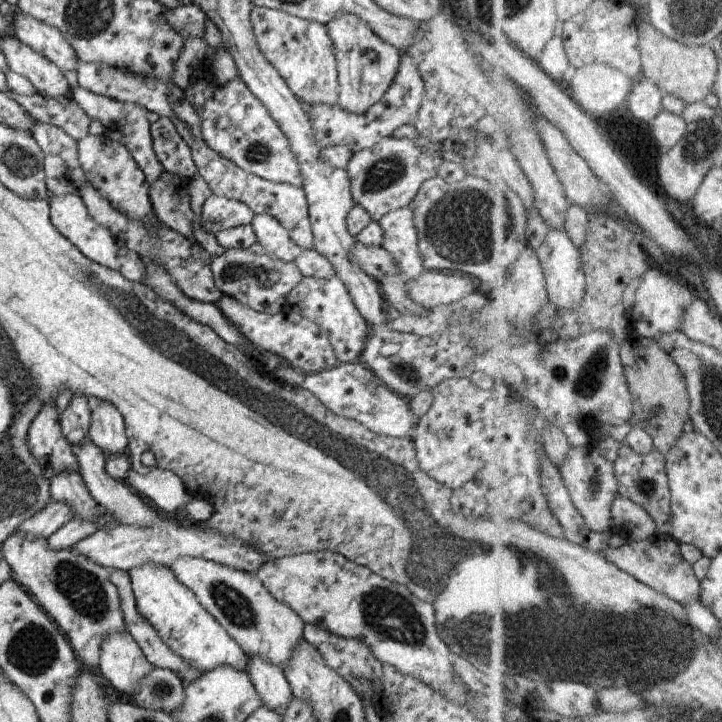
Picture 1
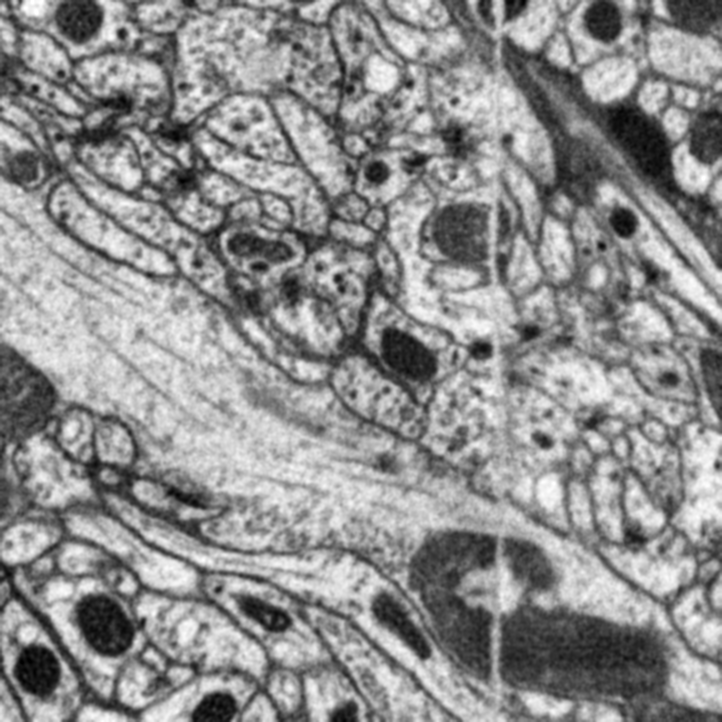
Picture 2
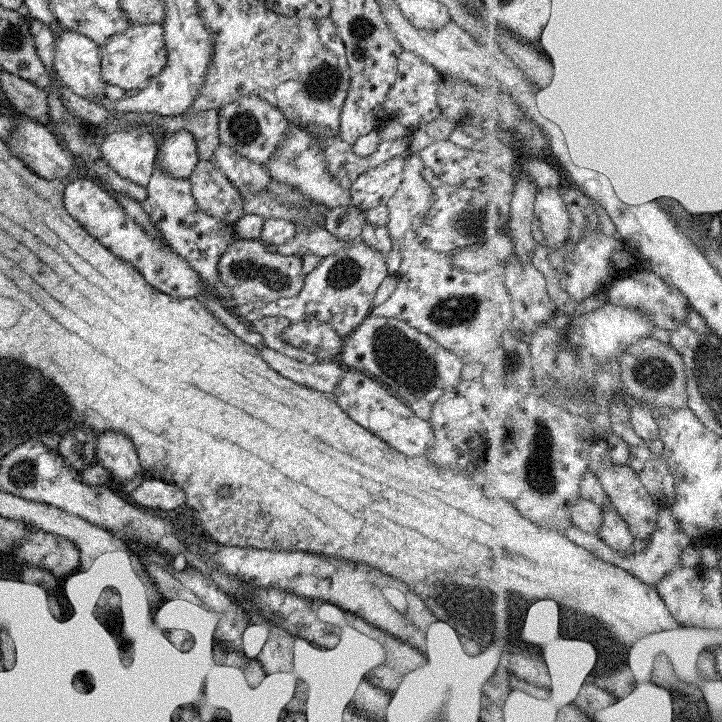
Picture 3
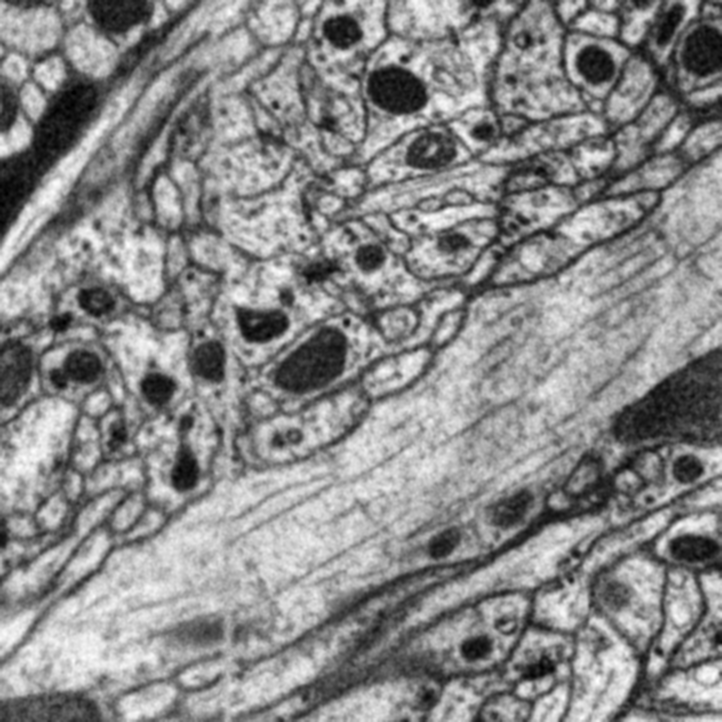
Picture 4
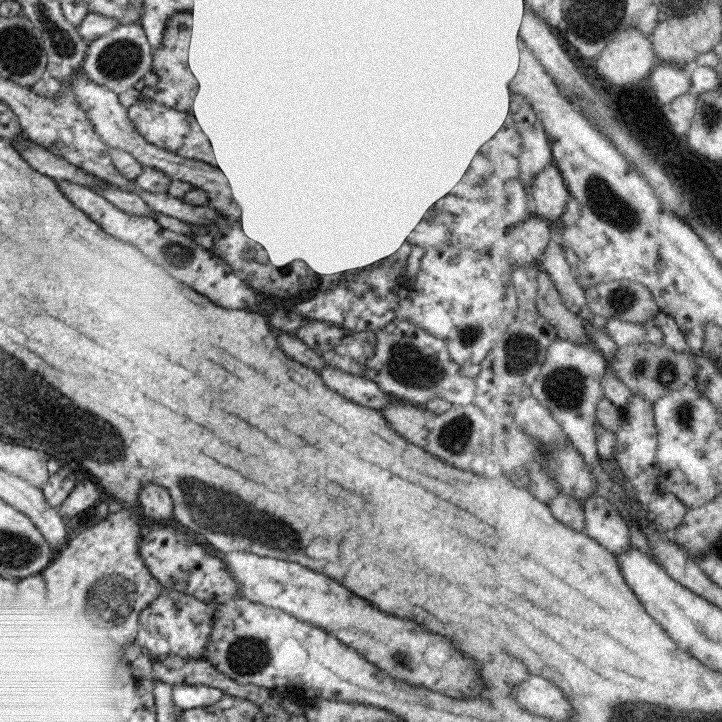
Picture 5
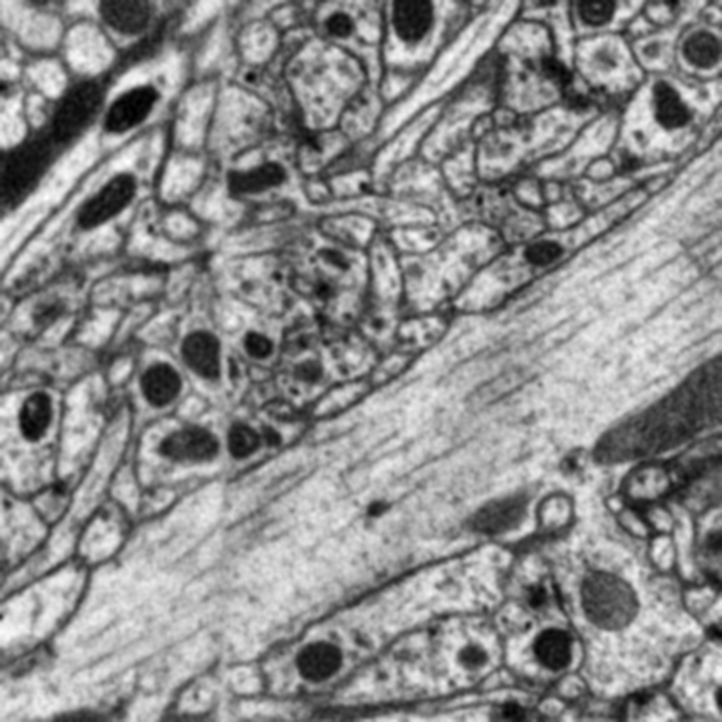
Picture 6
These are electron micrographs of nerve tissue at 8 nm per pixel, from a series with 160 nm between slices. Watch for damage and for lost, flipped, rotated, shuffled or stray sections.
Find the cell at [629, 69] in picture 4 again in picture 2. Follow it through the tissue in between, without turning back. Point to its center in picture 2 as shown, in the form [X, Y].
[37, 50]

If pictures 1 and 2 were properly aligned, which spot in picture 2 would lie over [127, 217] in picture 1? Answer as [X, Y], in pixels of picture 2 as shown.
[124, 211]

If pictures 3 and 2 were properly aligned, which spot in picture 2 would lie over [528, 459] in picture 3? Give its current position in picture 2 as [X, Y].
[535, 443]

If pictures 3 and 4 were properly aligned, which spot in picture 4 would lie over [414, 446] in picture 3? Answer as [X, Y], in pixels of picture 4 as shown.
[308, 447]

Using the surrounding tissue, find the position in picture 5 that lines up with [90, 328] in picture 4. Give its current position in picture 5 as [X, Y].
[632, 329]

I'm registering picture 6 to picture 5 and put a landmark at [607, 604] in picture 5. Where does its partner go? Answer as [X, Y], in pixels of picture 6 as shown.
[114, 604]

